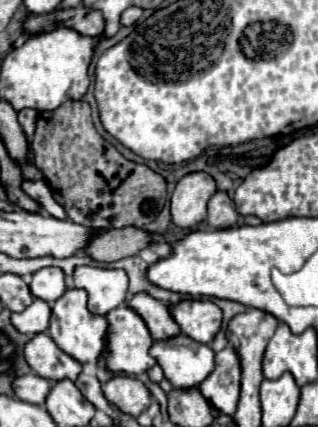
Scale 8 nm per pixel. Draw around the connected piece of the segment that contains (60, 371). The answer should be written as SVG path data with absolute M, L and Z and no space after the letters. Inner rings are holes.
M38 333L24 345L24 359L36 375L50 381L76 381L82 371L82 365L74 357L66 355L48 333Z

